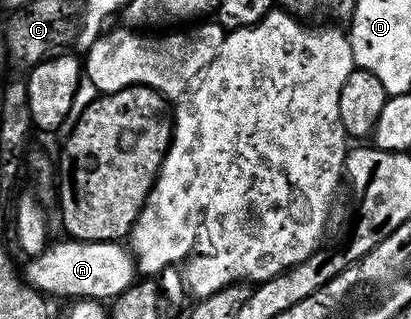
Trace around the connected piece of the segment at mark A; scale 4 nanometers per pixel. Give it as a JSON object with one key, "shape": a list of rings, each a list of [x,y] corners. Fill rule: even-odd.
{"shape":[[[53,241],[42,253],[29,257],[28,267],[25,270],[23,267],[22,274],[28,285],[41,294],[57,294],[67,300],[111,300],[137,281],[134,255],[127,245],[120,242],[63,241]]]}

